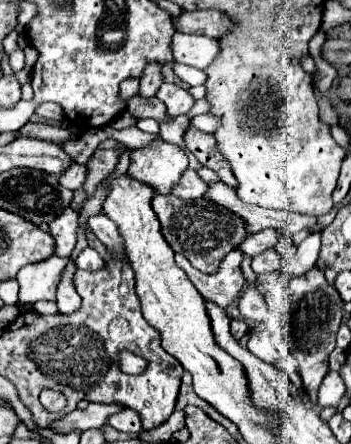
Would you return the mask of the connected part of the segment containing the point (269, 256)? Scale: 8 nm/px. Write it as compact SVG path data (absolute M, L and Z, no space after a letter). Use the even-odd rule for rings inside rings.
M268 248L262 254L258 254L258 256L252 258L252 270L256 274L266 274L266 272L278 270L280 268L280 262L282 262L282 258L276 252L276 248Z

